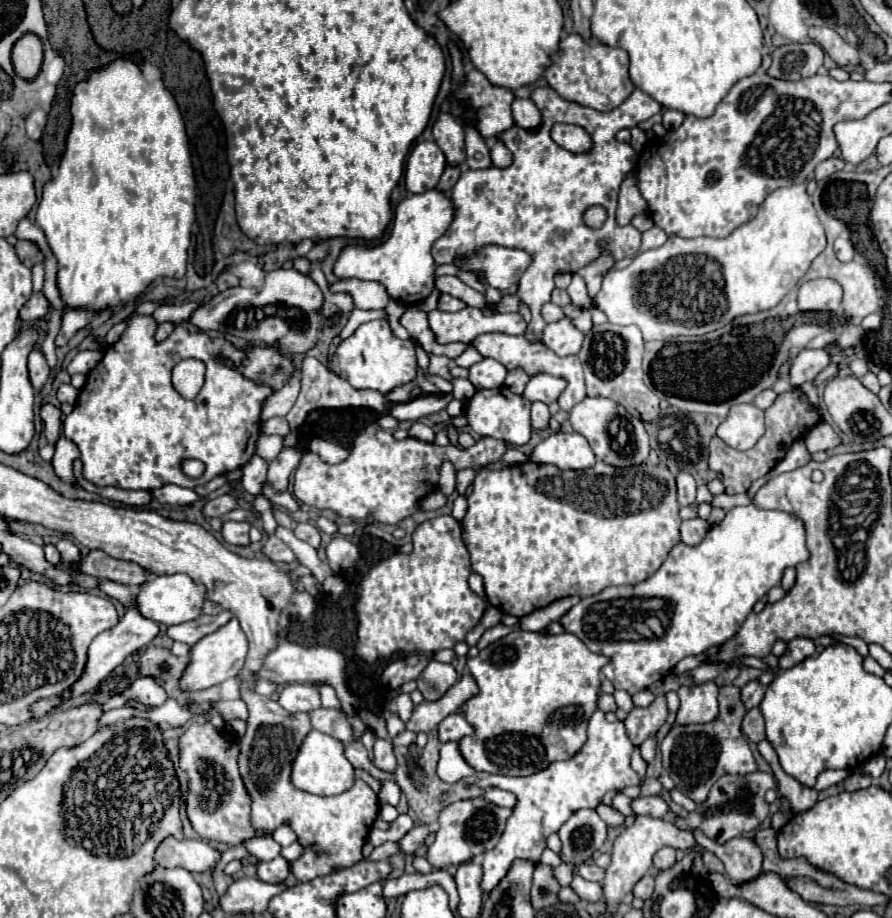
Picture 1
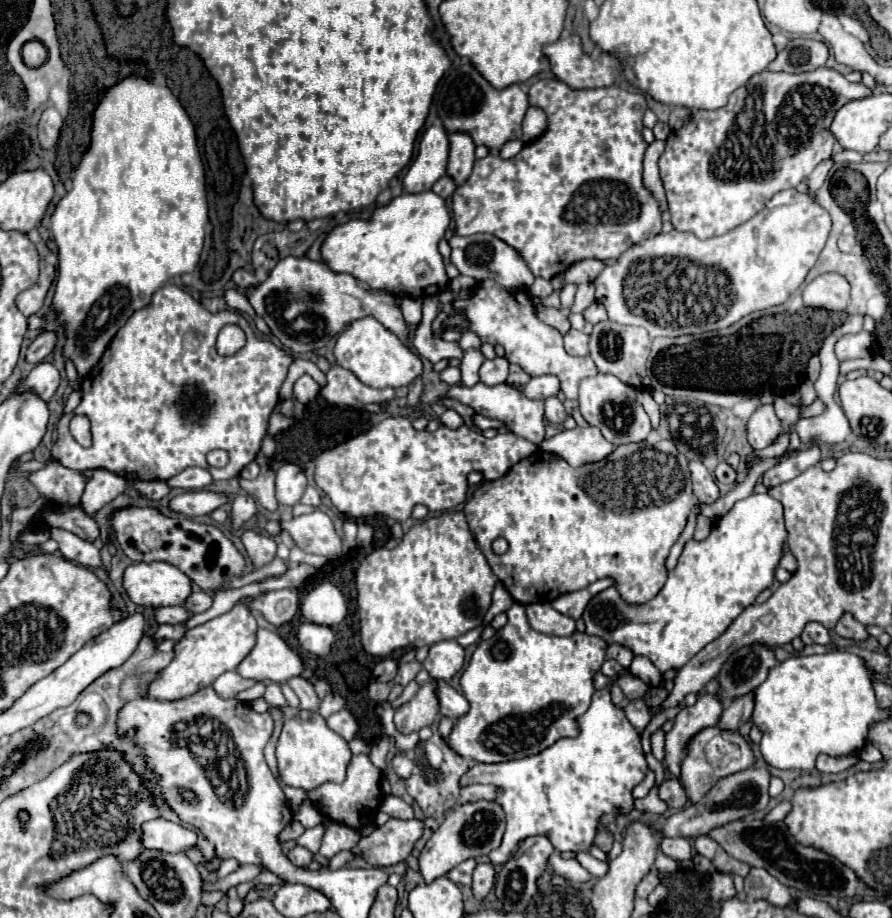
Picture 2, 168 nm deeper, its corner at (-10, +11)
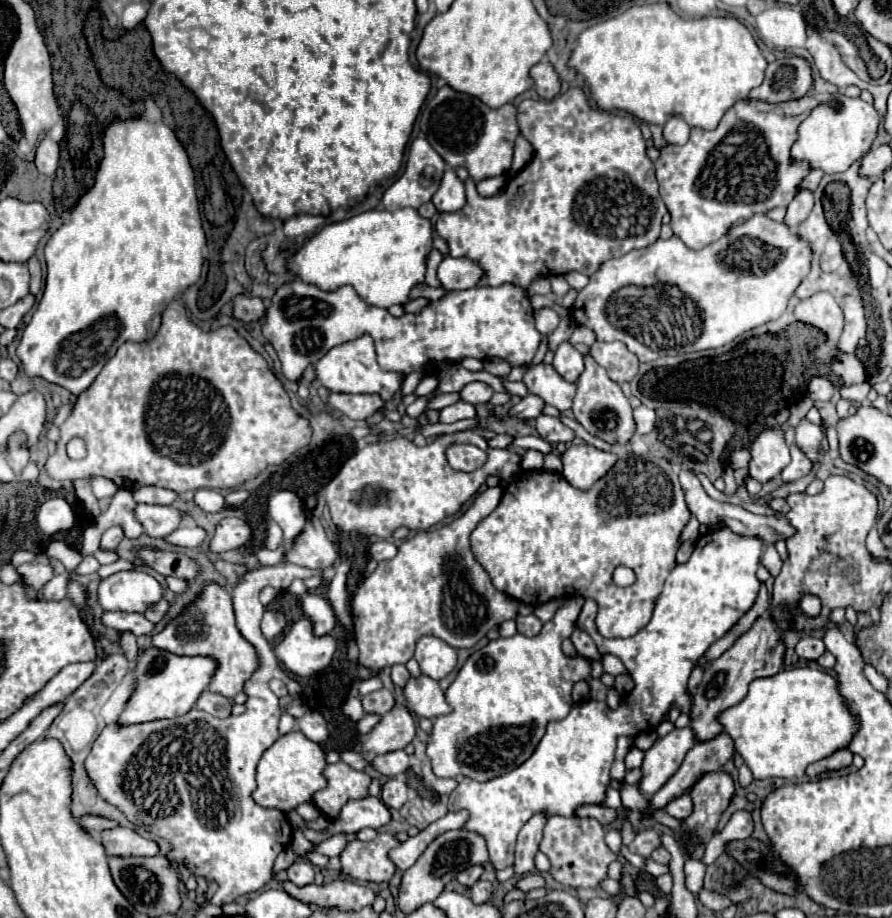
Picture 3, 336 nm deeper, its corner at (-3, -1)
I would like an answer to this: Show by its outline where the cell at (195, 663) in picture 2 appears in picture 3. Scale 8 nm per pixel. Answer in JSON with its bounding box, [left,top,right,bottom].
[117,648,217,726]

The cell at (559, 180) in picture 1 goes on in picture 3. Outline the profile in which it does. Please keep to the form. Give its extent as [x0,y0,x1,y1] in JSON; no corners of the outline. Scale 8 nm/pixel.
[435,88,667,288]

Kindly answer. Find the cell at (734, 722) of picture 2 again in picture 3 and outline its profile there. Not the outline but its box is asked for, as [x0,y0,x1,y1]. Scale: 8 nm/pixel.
[641,732,733,820]

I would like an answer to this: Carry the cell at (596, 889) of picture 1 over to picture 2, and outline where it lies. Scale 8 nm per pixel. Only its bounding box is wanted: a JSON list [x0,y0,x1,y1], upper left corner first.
[548,854,594,884]

